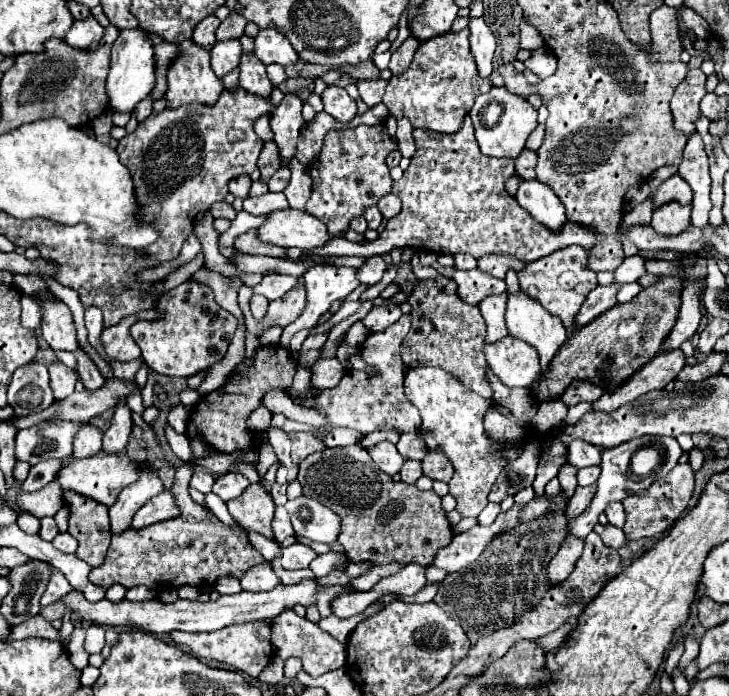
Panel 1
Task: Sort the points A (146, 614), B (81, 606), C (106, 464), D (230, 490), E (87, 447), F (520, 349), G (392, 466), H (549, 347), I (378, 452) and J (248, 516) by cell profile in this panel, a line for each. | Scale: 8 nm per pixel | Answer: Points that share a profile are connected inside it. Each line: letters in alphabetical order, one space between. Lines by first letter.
A B
C
D
E
F
G I
H
J

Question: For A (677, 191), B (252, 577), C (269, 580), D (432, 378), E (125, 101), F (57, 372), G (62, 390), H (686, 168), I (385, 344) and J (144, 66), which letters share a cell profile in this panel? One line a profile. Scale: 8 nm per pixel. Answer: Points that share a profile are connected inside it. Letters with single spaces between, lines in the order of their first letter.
A
B C
D
E J
F G
H
I

